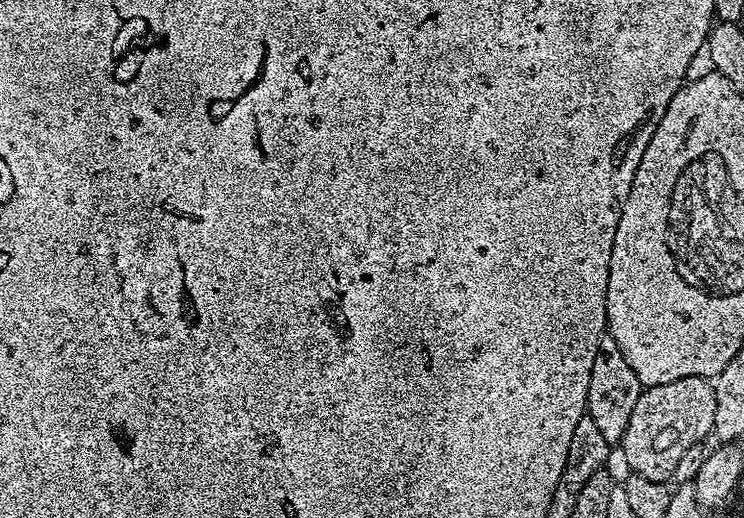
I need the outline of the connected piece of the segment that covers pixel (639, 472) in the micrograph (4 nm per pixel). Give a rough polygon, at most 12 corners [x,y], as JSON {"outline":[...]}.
{"outline":[[711,379],[644,388],[622,441],[668,484],[716,423]]}

